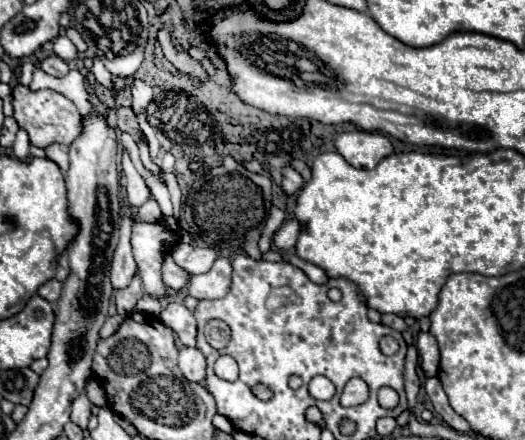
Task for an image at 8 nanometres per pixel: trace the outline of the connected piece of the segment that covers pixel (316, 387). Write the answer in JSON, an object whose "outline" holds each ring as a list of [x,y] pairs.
{"outline":[[[314,376],[312,382],[310,382],[310,394],[316,398],[316,400],[330,400],[334,396],[334,384],[330,384],[330,380],[326,380],[324,376]]]}

